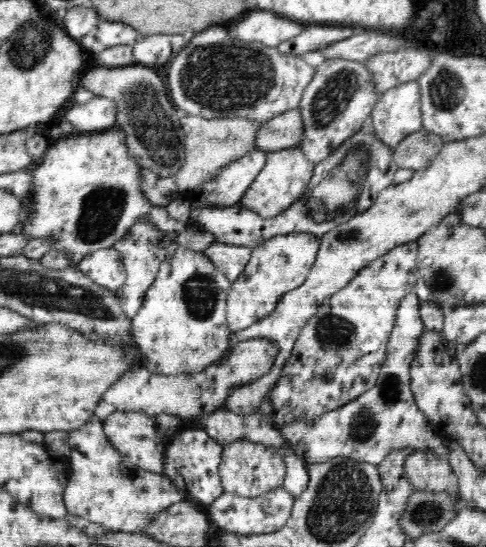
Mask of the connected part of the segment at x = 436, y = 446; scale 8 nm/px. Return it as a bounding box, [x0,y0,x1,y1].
[274,291,449,465]

